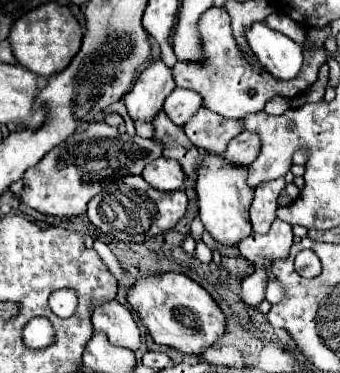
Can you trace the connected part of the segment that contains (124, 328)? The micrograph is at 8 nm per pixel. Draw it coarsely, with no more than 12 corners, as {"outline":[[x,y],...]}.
{"outline":[[118,301],[92,313],[94,331],[112,345],[136,351],[140,329]]}

